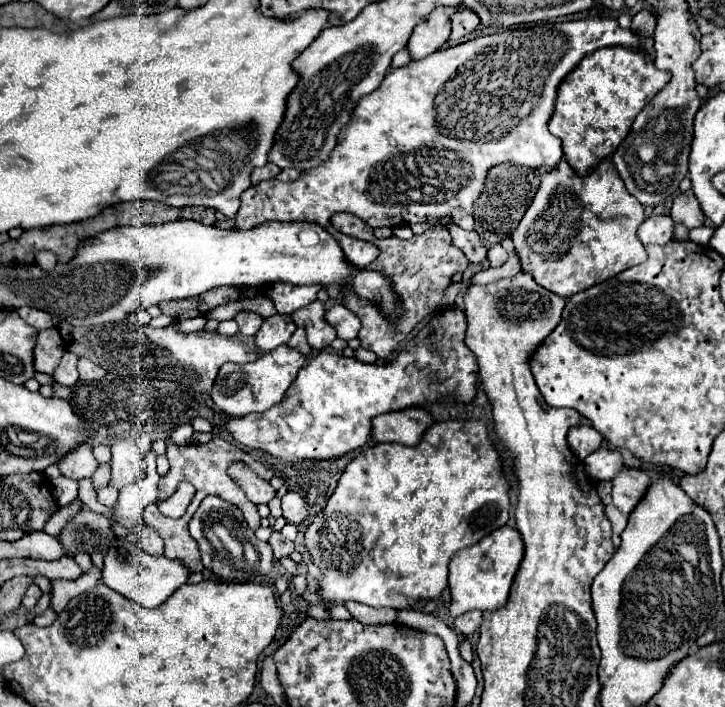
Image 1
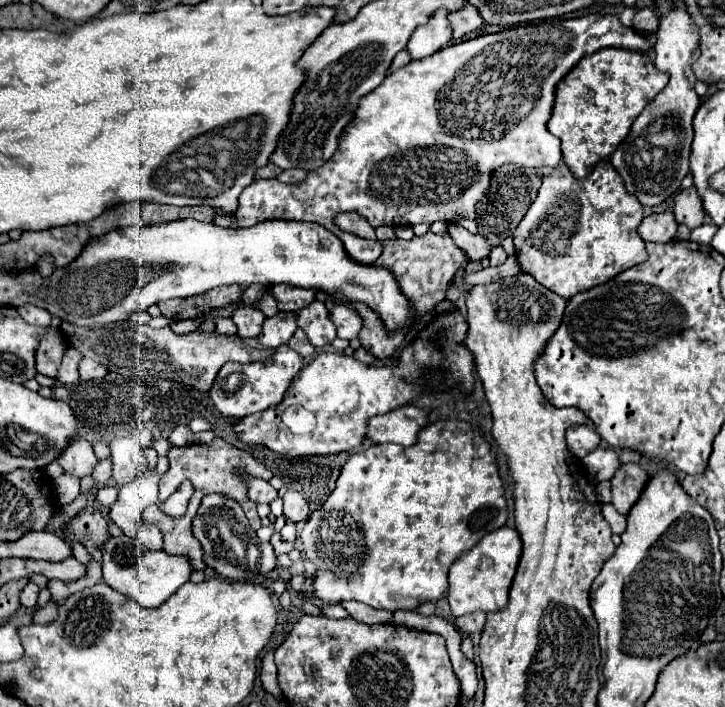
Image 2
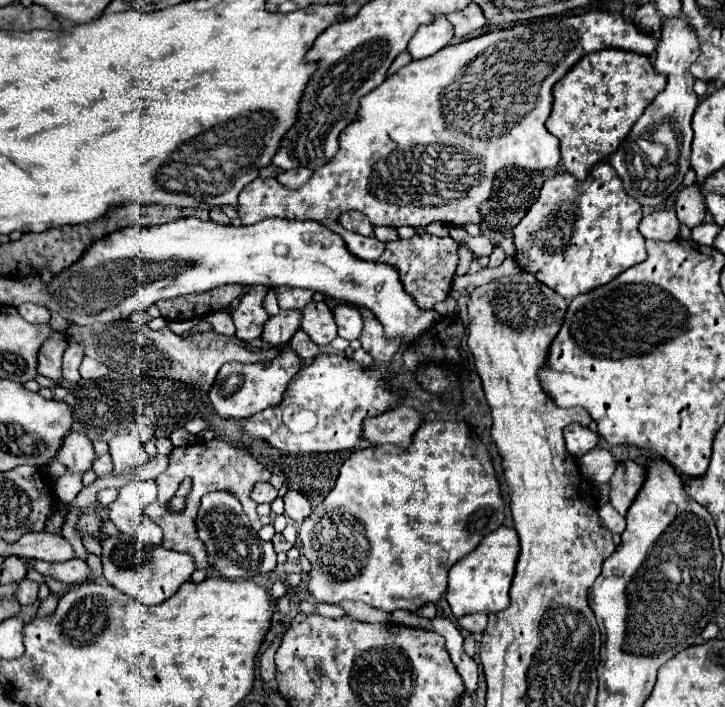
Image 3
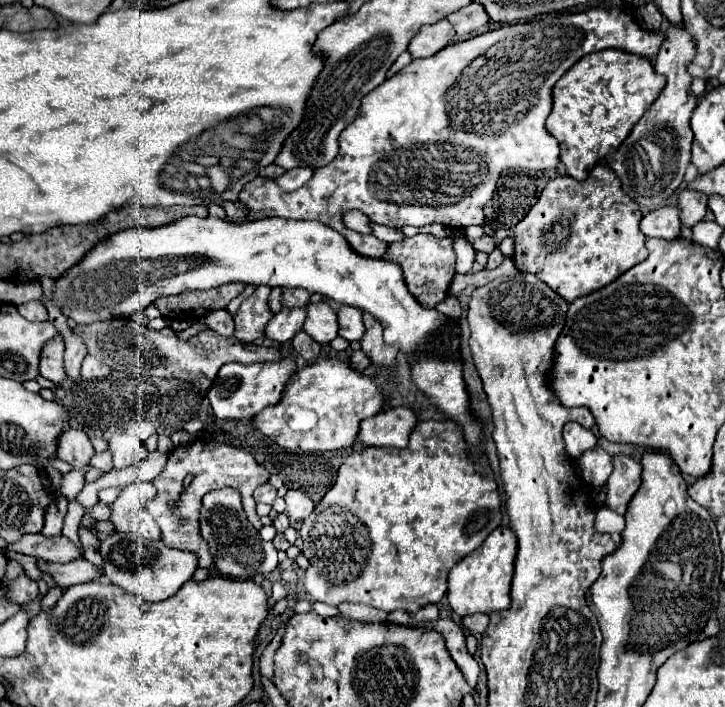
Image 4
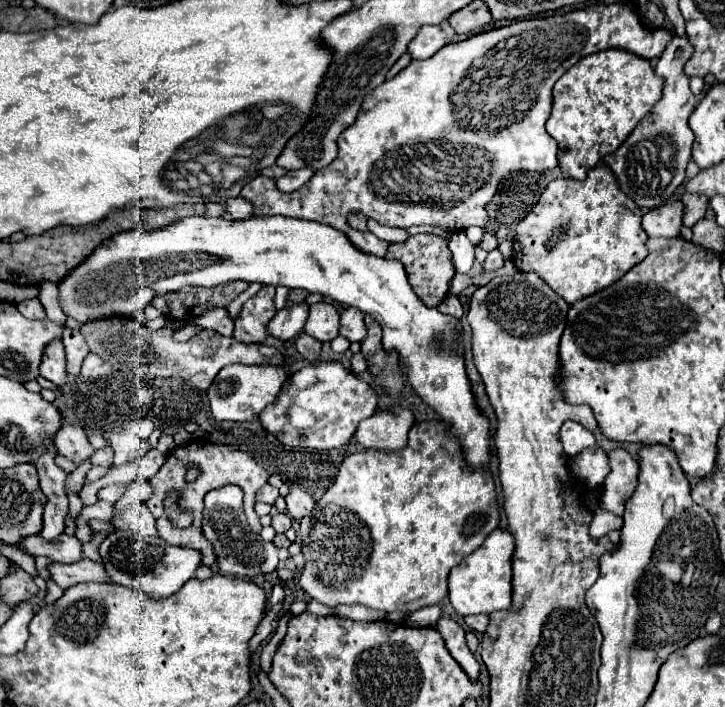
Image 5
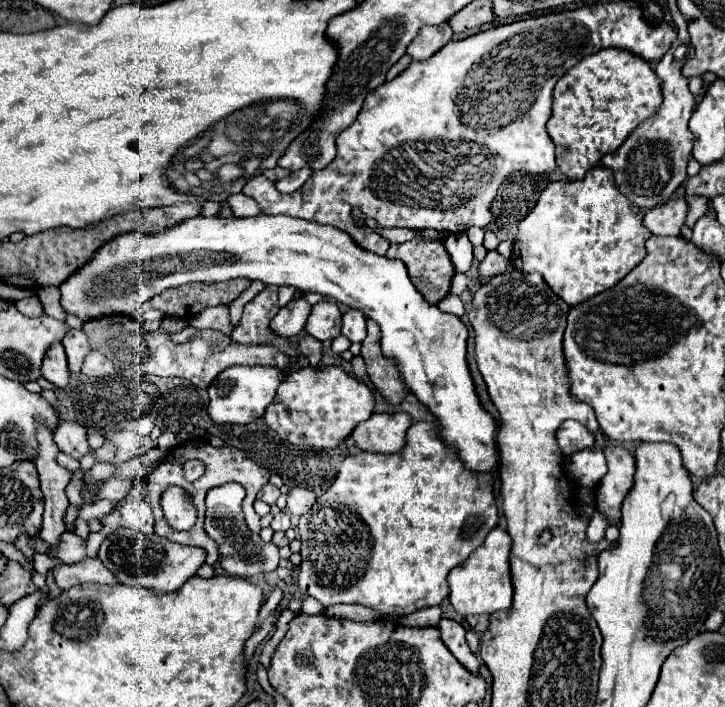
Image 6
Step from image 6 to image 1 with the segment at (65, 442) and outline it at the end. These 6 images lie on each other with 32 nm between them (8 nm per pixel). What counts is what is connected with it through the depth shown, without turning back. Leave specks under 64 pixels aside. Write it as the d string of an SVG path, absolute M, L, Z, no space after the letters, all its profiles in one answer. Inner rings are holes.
M78 444L76 448L72 448L72 452L68 452L60 462L58 462L60 470L64 476L70 476L74 480L80 478L90 478L98 466L94 454L92 454L92 446L90 444Z

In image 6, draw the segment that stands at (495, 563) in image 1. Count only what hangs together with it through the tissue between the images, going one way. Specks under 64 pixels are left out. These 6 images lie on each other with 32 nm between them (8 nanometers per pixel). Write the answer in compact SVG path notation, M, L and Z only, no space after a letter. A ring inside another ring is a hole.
M494 528L484 544L476 548L468 560L464 560L462 566L452 568L448 574L448 584L450 584L450 602L454 610L460 616L470 616L470 614L494 614L496 610L504 610L512 606L512 582L510 582L510 572L508 572L508 552L510 552L510 536L502 528Z

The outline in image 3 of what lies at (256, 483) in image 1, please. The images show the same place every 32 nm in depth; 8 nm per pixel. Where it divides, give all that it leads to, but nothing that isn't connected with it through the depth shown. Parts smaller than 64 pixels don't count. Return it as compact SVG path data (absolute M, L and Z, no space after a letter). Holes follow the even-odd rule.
M260 482L260 484L254 486L254 490L252 490L250 496L252 496L252 500L256 500L256 502L272 504L272 500L278 496L278 492L276 492L276 488L274 488L270 482Z

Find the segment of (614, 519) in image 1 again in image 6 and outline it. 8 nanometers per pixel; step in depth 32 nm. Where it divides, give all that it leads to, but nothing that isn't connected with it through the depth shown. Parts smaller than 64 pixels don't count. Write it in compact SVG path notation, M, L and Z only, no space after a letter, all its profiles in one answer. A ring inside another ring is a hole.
M594 512L592 520L588 524L588 530L586 530L588 542L600 542L604 538L604 530L606 530L608 524L610 524L610 520L604 520L604 516L600 516L598 512Z

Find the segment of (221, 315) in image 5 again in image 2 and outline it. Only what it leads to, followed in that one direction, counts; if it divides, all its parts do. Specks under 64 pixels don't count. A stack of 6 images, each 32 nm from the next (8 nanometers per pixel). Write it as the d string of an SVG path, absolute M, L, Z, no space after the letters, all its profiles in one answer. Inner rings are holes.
M216 316L214 318L214 324L216 324L216 332L220 334L236 334L236 324L230 320L230 318L224 318L224 316Z

